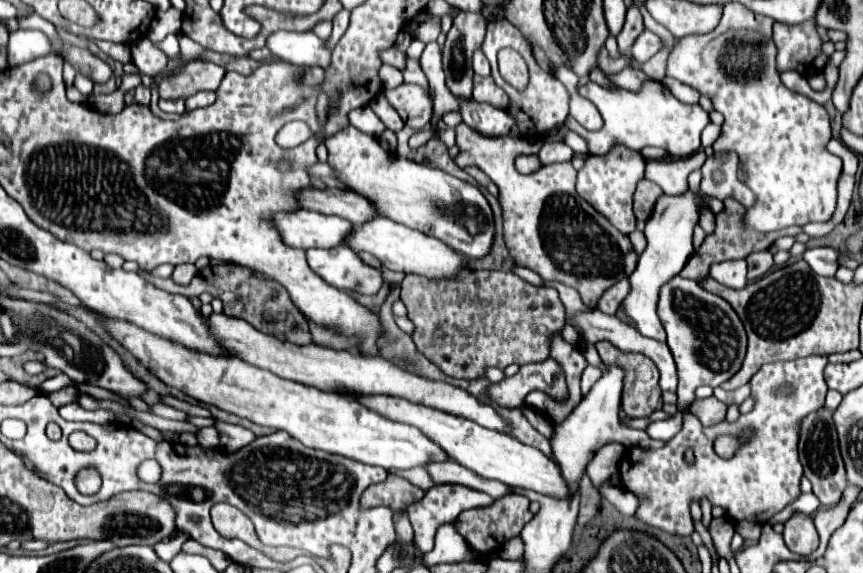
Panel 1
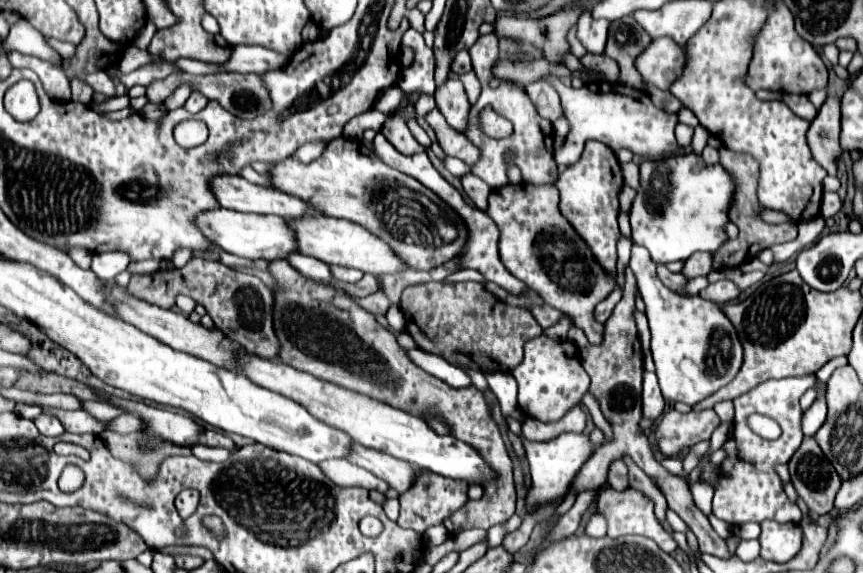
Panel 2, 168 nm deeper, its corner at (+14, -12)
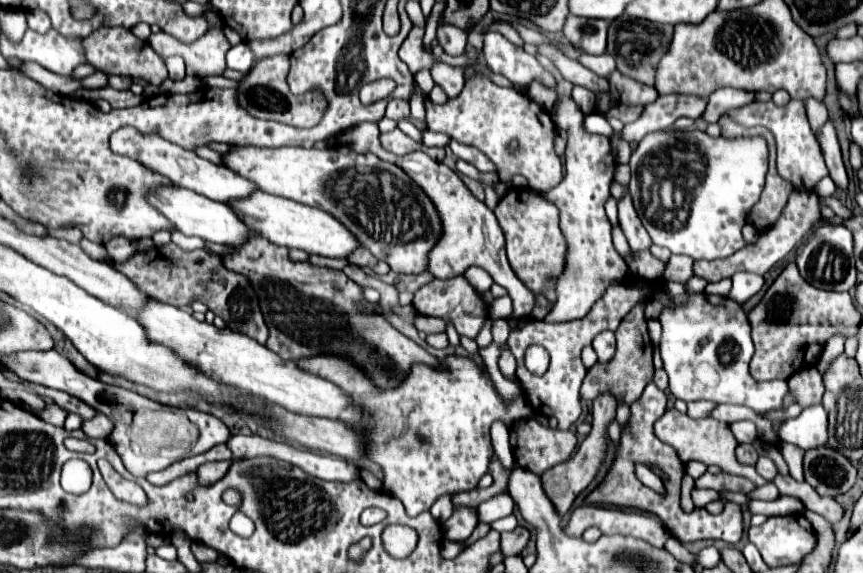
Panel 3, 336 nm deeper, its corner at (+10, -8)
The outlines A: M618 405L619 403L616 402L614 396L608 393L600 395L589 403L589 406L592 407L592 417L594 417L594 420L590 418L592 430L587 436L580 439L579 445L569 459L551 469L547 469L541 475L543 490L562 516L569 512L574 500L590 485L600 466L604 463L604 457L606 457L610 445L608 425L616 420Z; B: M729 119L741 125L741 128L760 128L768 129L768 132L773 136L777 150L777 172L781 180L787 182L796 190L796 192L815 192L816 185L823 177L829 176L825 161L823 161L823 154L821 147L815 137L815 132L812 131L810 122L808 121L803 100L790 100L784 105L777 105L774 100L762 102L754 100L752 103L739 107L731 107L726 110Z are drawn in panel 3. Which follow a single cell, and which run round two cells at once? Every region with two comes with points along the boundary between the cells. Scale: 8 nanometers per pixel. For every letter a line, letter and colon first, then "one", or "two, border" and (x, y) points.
A: one
B: one

